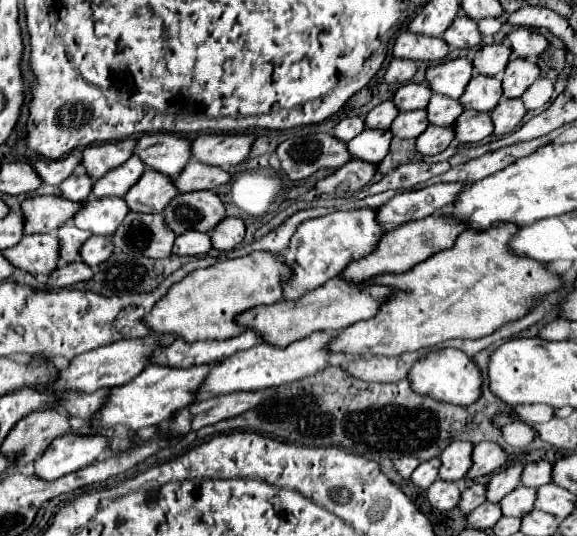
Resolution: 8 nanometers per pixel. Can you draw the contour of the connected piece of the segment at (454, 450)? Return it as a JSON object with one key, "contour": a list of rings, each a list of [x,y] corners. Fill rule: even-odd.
{"contour":[[[455,440],[449,444],[441,454],[441,468],[439,478],[441,480],[463,480],[473,466],[473,444]]]}

